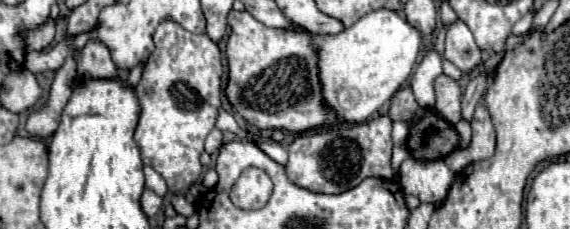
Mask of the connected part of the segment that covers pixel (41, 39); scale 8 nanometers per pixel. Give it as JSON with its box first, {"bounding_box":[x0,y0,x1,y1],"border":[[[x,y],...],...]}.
{"bounding_box":[25,20,56,50],"border":[[[47,20],[45,28],[37,28],[37,32],[33,32],[33,36],[29,36],[29,40],[25,40],[25,44],[29,44],[27,50],[45,50],[54,43],[56,33],[55,21]]]}

